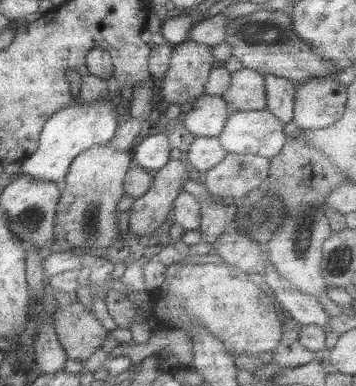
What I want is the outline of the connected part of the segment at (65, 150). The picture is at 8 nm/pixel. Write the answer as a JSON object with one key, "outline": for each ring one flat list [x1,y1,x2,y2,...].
{"outline":[[114,101,71,103,49,116,38,135,35,151,21,160,19,171,29,179,60,184,71,160,83,150,108,143,117,129]]}

